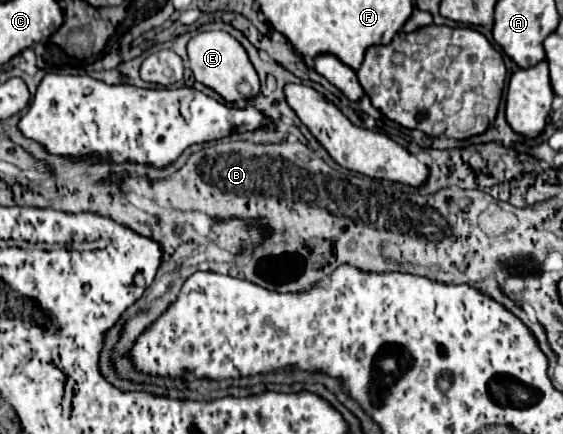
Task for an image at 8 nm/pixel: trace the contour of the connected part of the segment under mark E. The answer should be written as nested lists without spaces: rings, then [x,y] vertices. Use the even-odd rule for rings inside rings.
[[[216,30],[216,32],[196,34],[188,42],[188,58],[190,58],[190,70],[194,72],[194,78],[204,86],[212,88],[214,92],[218,92],[226,102],[234,102],[238,98],[248,98],[258,94],[260,88],[258,74],[242,44],[228,32]]]

